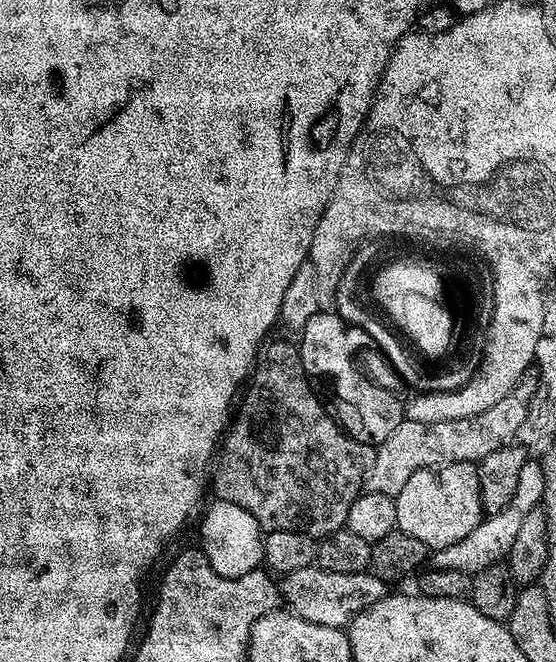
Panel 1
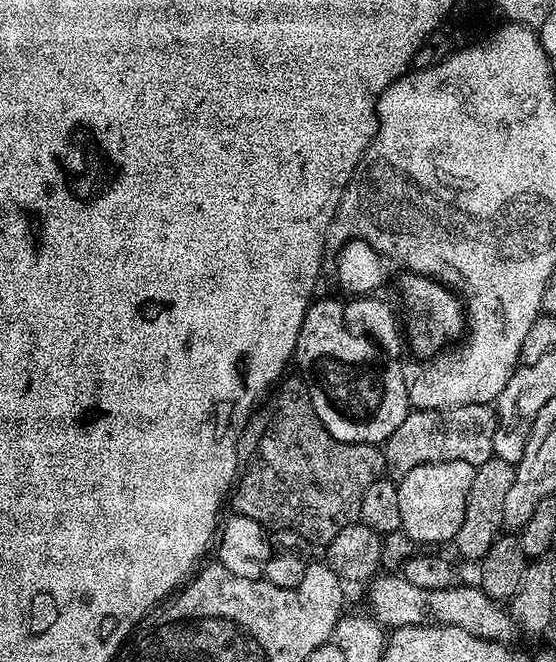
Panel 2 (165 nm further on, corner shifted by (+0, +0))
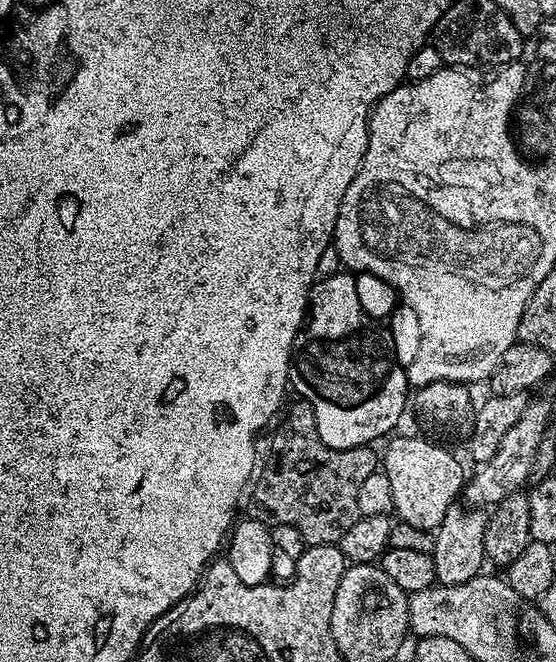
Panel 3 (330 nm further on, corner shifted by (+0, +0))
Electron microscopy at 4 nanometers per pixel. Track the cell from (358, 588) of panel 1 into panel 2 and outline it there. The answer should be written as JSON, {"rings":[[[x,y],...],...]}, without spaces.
{"rings":[[[380,574],[367,585],[371,615],[385,629],[423,624],[458,626],[483,640],[511,641],[514,625],[509,609],[503,603],[491,600],[479,586],[467,588],[461,582],[450,590],[422,590],[406,582],[403,574]]]}

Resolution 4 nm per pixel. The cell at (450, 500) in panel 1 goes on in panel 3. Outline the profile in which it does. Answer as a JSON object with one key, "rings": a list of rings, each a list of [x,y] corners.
{"rings":[[[400,436],[397,440],[387,441],[388,449],[382,452],[382,471],[386,478],[390,478],[390,487],[394,494],[394,512],[403,523],[410,526],[418,526],[422,530],[435,530],[439,528],[442,518],[457,503],[456,495],[461,495],[466,483],[464,468],[444,448],[431,444],[428,440],[415,440],[412,436]]]}

